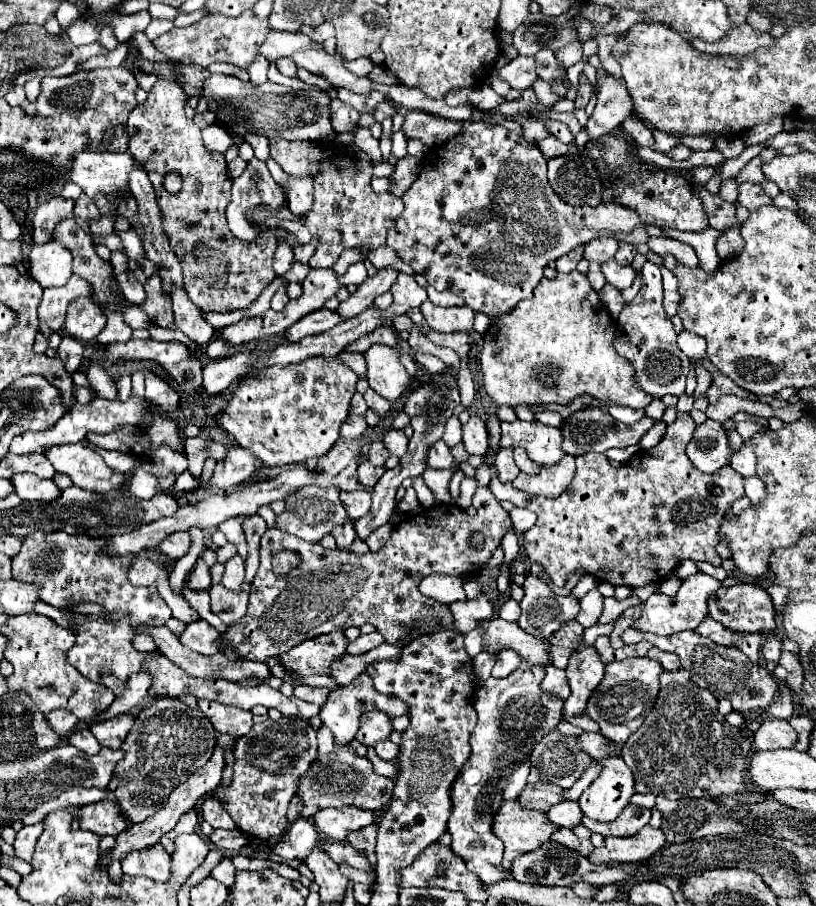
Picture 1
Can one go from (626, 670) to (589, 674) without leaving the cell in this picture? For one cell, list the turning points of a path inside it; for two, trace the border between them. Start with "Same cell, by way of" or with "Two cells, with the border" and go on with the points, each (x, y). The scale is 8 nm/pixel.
Two cells, with the border (585, 714), (588, 698), (591, 698), (592, 692), (596, 689), (596, 686), (600, 685), (600, 682), (604, 677), (605, 665)

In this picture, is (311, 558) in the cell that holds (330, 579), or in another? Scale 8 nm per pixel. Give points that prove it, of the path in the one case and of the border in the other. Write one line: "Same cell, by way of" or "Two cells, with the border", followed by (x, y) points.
Same cell, by way of (322, 569)

